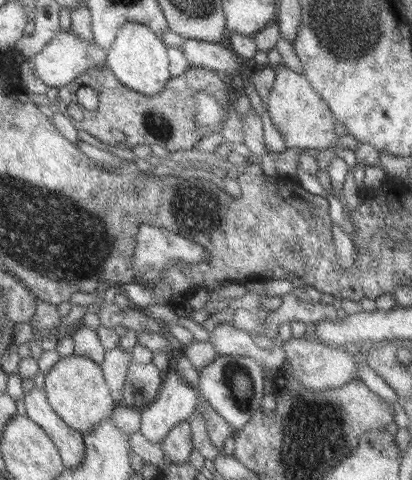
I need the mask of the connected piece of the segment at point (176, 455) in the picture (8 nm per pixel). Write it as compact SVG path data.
M185 421L174 425L158 444L164 457L172 464L188 462L190 451L193 449L190 425Z

